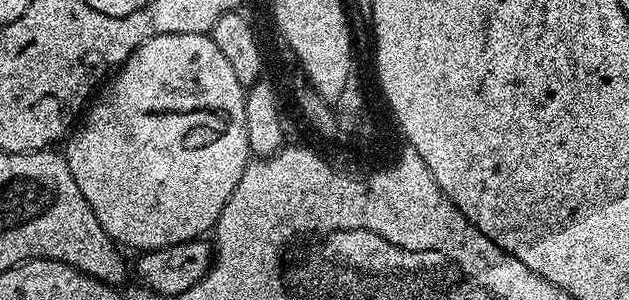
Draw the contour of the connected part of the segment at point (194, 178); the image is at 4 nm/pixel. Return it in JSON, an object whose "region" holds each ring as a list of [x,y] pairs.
{"region":[[[169,33],[168,35],[158,35],[141,44],[114,72],[110,82],[94,96],[93,102],[86,108],[81,122],[70,132],[69,138],[66,140],[68,143],[65,158],[69,165],[69,173],[73,173],[73,181],[77,181],[77,189],[81,189],[81,193],[85,197],[85,201],[89,201],[97,221],[101,221],[105,233],[111,236],[116,244],[122,245],[124,248],[136,247],[136,252],[139,253],[160,251],[178,243],[188,243],[190,239],[206,236],[214,228],[229,197],[233,197],[233,189],[237,189],[237,181],[241,181],[241,173],[247,168],[251,155],[247,140],[247,122],[245,121],[246,100],[245,84],[237,81],[237,73],[233,73],[233,65],[229,65],[225,53],[221,53],[221,49],[217,49],[210,34]]]}

